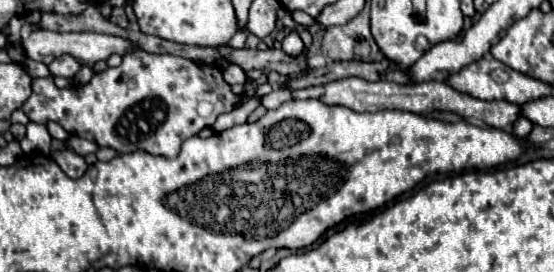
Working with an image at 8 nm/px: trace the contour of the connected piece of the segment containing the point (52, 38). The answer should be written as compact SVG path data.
M34 29L28 37L20 37L18 45L22 47L22 51L26 53L28 59L40 61L44 65L50 65L56 57L68 53L68 55L76 57L76 61L80 61L86 67L92 67L100 59L108 59L112 53L124 55L126 51L134 51L136 49L128 39L114 37L114 35L102 35L102 33L56 33L56 31L48 31L48 29Z

